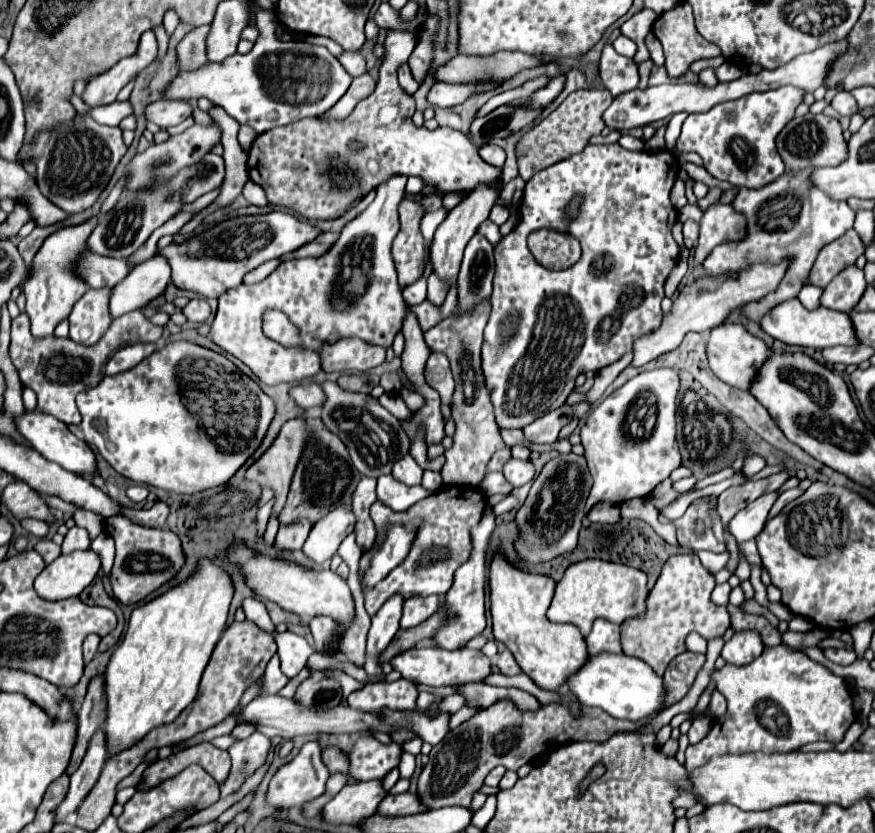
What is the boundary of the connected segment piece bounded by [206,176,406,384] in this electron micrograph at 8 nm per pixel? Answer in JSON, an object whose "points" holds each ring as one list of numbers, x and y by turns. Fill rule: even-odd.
{"points":[[394,176,388,182,380,184,376,188,376,200,360,216,356,216,350,224,346,224,338,242,324,256,288,260,288,262,280,264,260,284,252,284,252,286,240,284,236,288,226,290,218,298,218,312,216,312,216,318,214,318,206,338,212,340,214,344,218,344,228,354,232,354,234,358,242,360,266,384,306,380,306,378,314,376,316,372,320,372,320,362,318,362,320,358,312,350,284,348,284,346,276,344,274,340,270,340,262,334,260,326,262,326,262,314,264,314,266,308,282,310,300,330,304,330,312,338,324,340,328,344,332,344,340,338,356,336,356,338,362,338,364,342,388,348,392,344,394,336,400,332,404,316,406,316,406,304,404,304,404,298,402,298,402,288,398,286,396,268,394,268,394,260,392,260,392,254,390,254,392,240,396,238,398,228,400,228,400,224,398,224,398,204,404,198,404,186,406,186,404,176]]}

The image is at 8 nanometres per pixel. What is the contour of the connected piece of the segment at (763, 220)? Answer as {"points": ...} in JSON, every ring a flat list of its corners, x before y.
{"points":[[814,168,806,170,786,170,782,178,770,182,770,186,764,186,760,190,748,190,740,188,736,200,732,202,736,210,744,212,748,220,748,236,742,242,730,242,724,246,716,246,708,258,704,260,704,270,708,274,724,274,730,270,742,270,750,262,780,262,782,258,792,258,790,270,786,278,782,280,780,288,774,294,768,294,766,298,758,302,750,302,742,308,744,316,752,322,760,322,760,318,774,308,776,304,794,298,800,288,804,286,804,280,808,278,810,266,814,264,818,252,828,242,840,238,846,230,854,224,854,210,847,202,832,200,826,192,818,190,808,178,814,172]]}

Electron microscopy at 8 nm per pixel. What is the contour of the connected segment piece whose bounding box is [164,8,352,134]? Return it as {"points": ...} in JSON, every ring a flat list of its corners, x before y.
{"points":[[258,10,256,12,256,26,260,30,260,36,254,44,254,48,248,54,234,54,226,58,224,62,210,62,202,66,200,70,192,72,178,72,176,78,166,86,164,98,168,100,198,100,208,98,212,104,220,106,240,124,252,126,258,134,276,128,286,126,290,122,302,120,306,116,320,116,326,110,330,110,350,88,350,74,342,68,342,64,322,46,310,46,306,42,282,42,276,38,276,16,270,10]]}

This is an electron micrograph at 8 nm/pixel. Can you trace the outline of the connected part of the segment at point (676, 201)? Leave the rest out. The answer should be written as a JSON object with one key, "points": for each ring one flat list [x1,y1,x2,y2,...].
{"points":[[678,178,672,192,670,192,670,200,672,200,672,206,680,210,682,206,686,206,686,195,685,195,685,183]]}

